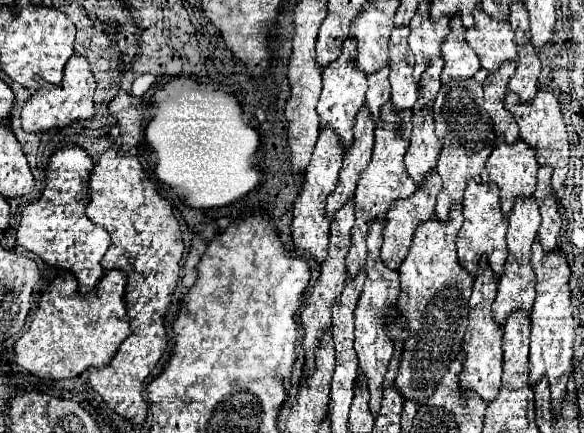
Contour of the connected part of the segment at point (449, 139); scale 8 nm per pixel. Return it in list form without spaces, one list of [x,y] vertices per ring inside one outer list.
[[[474,79],[452,81],[448,85],[442,85],[434,101],[434,123],[436,123],[436,137],[442,141],[436,171],[444,183],[436,203],[436,217],[440,219],[440,223],[448,223],[450,207],[454,203],[462,203],[468,179],[480,181],[480,173],[486,167],[486,161],[496,145],[490,115],[482,107],[482,87]]]

